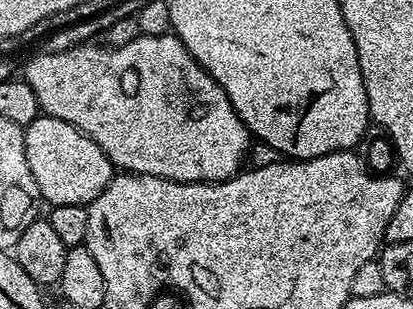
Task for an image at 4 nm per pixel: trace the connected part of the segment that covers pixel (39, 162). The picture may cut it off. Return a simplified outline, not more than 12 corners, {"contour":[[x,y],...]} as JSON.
{"contour":[[60,118],[26,126],[25,160],[44,203],[87,206],[113,167]]}

